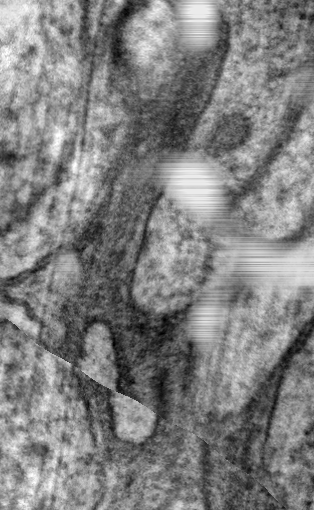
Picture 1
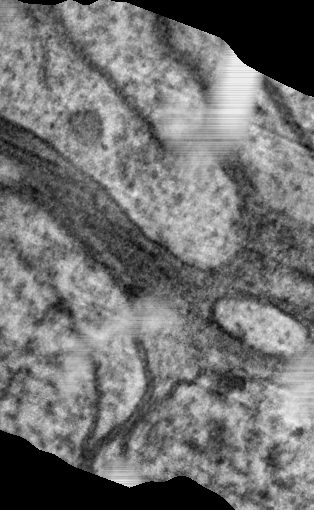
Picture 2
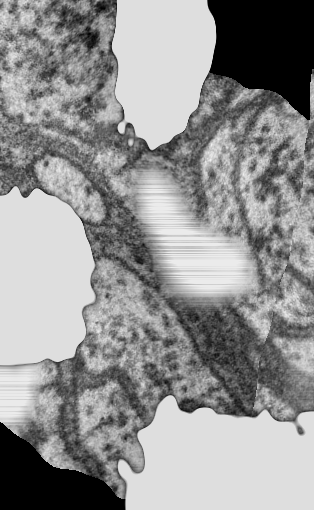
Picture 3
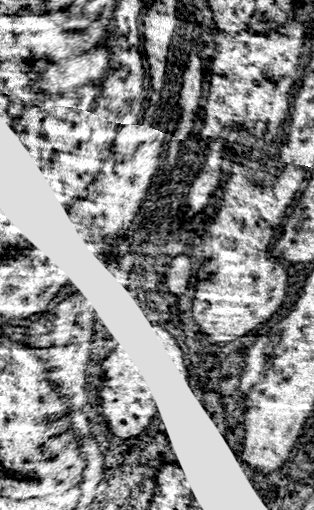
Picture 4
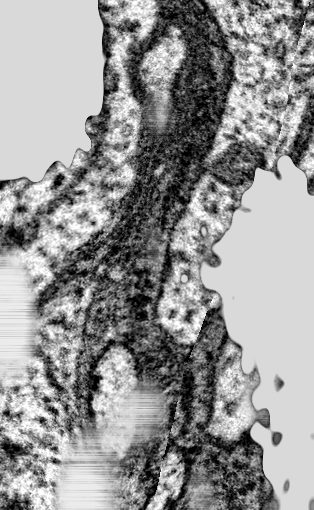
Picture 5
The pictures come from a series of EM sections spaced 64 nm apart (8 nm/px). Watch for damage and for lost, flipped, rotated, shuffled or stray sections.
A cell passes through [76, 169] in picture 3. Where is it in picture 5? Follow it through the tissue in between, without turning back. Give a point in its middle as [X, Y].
[116, 401]

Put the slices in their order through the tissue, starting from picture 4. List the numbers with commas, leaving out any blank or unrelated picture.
4, 5, 1, 2, 3

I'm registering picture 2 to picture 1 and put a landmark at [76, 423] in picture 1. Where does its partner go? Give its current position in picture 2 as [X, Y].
[265, 399]

